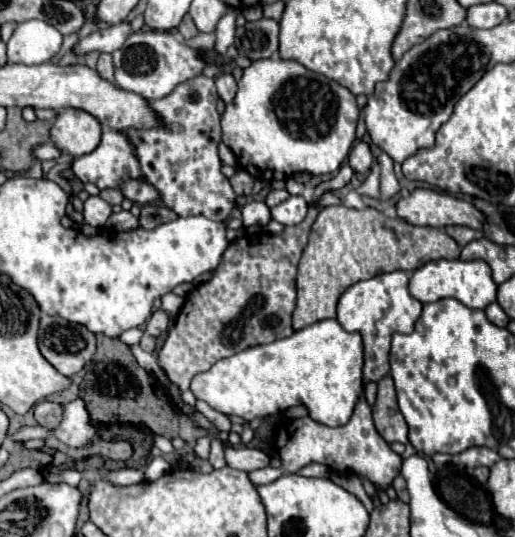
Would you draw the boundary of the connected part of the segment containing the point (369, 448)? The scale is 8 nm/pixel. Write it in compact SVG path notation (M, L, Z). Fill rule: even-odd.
M362 395L355 407L352 419L344 427L332 429L332 427L316 423L310 417L294 419L278 435L278 447L280 447L280 459L282 459L280 473L296 473L300 467L308 463L322 463L336 473L356 473L368 479L372 485L376 485L378 493L386 491L392 485L394 477L400 473L400 467L402 467L402 457L394 453L390 445L376 431L374 421L372 421L372 409L366 403L365 396Z

